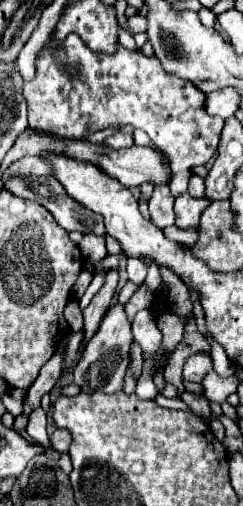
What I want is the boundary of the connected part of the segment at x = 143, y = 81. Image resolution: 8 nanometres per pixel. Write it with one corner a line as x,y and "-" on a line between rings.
69,35
55,55
79,67
79,75
75,79
59,69
49,51
39,53
35,79
23,85
29,127
65,139
83,139
93,131
123,125
143,129
171,159
175,177
169,183
170,191
173,195
187,191
189,167
203,165
213,157
225,125
223,119
209,117
203,111
205,95
189,81
167,75
157,57
149,59
143,53
131,53
123,47
115,55
97,55
77,35

